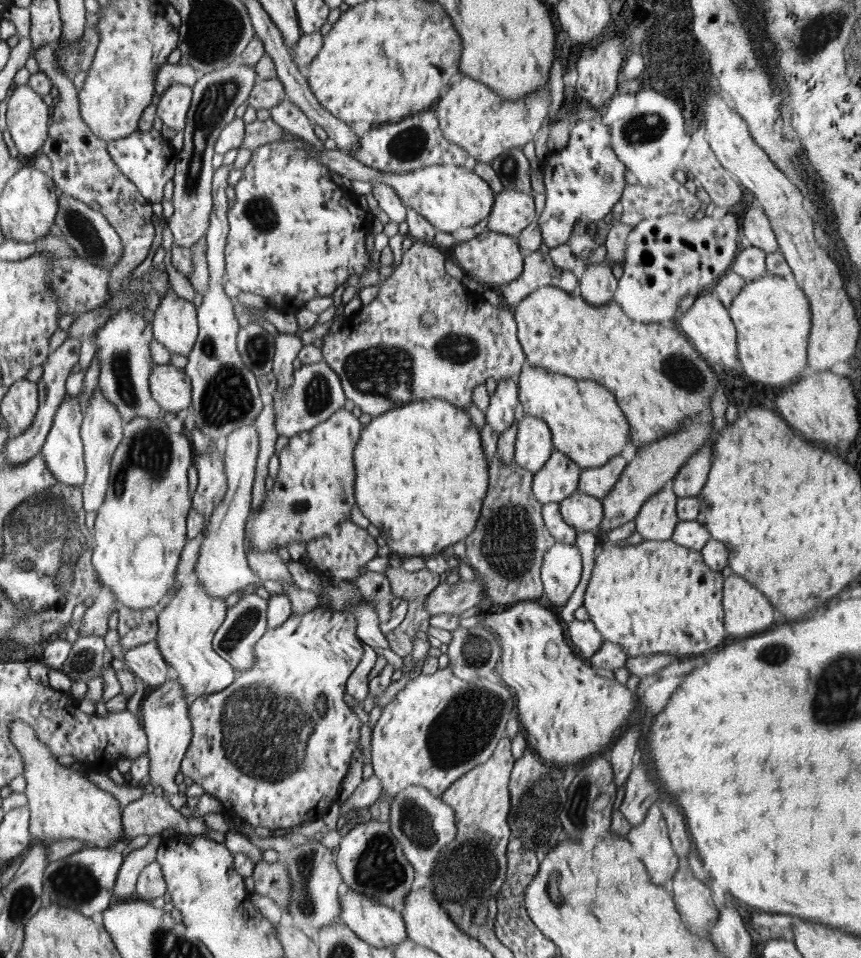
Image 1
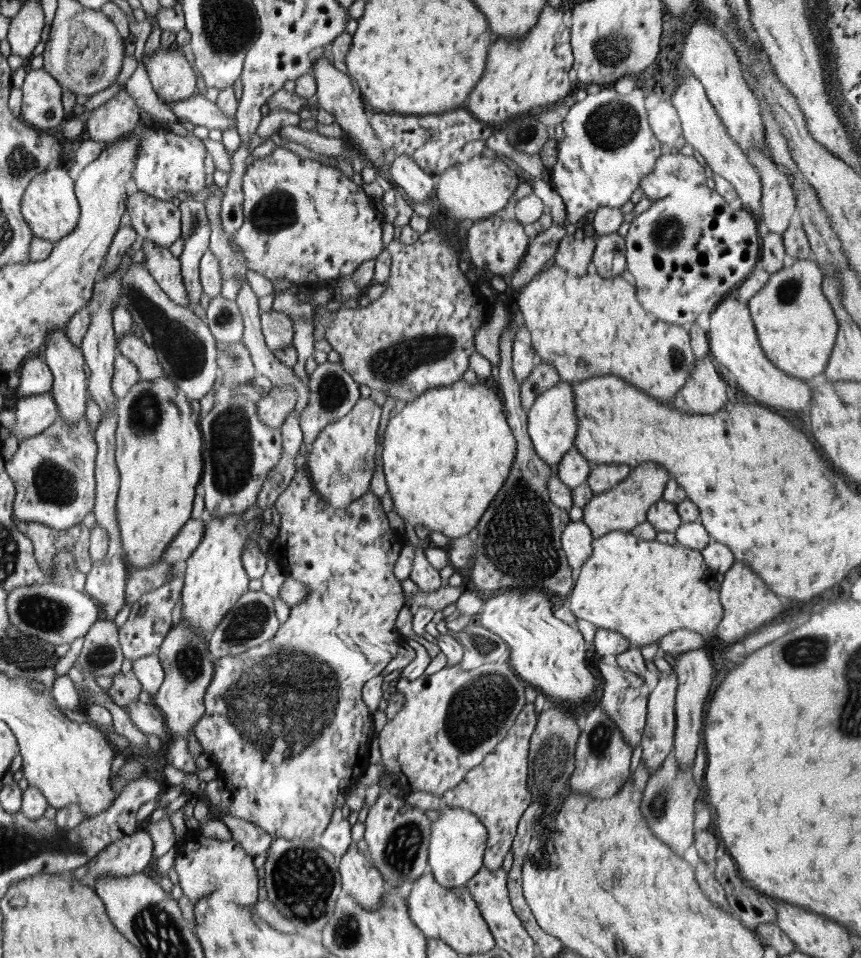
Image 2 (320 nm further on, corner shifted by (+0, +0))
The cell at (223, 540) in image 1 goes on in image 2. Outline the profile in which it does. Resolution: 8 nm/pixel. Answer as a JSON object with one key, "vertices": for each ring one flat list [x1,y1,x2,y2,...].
{"vertices":[[272,387,265,397,257,402,259,417,270,428,278,428,294,411,296,406,297,392,294,387]]}

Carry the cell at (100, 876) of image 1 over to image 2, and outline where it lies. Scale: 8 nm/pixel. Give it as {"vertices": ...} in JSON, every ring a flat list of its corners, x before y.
{"vertices":[[135,831,108,845,88,862,88,880,91,885,98,877,130,876,142,873,153,857,153,840,147,831]]}

